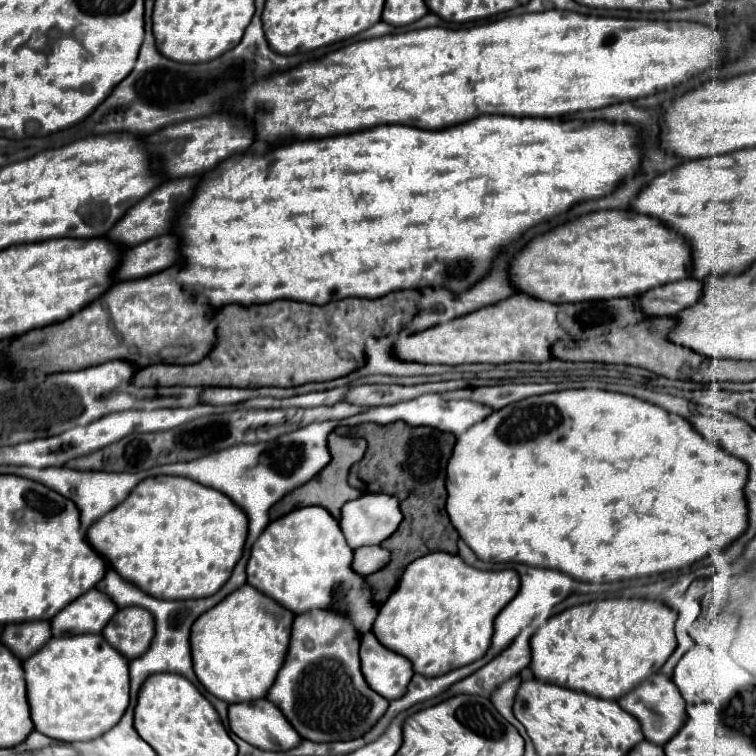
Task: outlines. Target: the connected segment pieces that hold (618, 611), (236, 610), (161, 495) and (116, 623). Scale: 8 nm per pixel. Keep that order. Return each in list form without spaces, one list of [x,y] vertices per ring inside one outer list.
[[[603,599],[571,607],[551,617],[531,641],[531,671],[537,679],[559,687],[569,687],[599,699],[621,699],[639,687],[657,667],[661,667],[677,647],[675,639],[677,613],[667,605],[651,599]]]
[[[243,585],[229,597],[225,597],[219,605],[205,611],[191,629],[191,657],[193,669],[205,689],[221,701],[231,703],[245,703],[265,699],[269,689],[273,687],[279,669],[285,663],[289,641],[291,641],[291,627],[293,627],[295,613],[273,601],[271,597],[259,593],[251,585]]]
[[[159,475],[145,479],[125,503],[117,505],[111,513],[105,513],[93,529],[87,531],[89,543],[105,555],[113,569],[127,581],[137,583],[141,591],[157,599],[199,599],[217,593],[231,577],[233,567],[243,555],[247,539],[247,517],[225,493],[205,487],[187,477]]]
[[[141,607],[119,609],[103,629],[103,637],[127,659],[137,659],[149,649],[155,637],[155,619]]]

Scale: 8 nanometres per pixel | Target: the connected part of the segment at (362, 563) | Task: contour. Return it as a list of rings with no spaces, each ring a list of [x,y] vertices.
[[[367,545],[367,547],[359,547],[355,551],[353,567],[357,567],[359,573],[371,575],[371,573],[383,569],[389,561],[391,561],[389,549],[385,549],[381,545]]]

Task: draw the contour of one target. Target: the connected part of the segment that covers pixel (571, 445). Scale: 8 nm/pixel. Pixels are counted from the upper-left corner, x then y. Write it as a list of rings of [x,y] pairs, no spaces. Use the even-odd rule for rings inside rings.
[[[569,389],[557,393],[545,393],[511,403],[499,411],[493,411],[485,421],[473,425],[469,433],[457,439],[453,455],[447,465],[447,513],[451,523],[459,529],[461,539],[475,551],[481,561],[489,563],[525,563],[531,567],[561,569],[581,581],[609,583],[635,577],[649,577],[667,571],[691,567],[711,551],[723,551],[749,527],[749,511],[745,499],[745,485],[749,479],[749,467],[745,461],[725,453],[717,443],[701,437],[695,427],[681,415],[669,413],[653,403],[637,399],[633,395],[597,391],[597,389]]]

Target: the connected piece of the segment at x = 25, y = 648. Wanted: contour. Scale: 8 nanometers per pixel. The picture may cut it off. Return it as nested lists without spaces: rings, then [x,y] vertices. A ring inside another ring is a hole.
[[[29,621],[21,625],[7,625],[1,635],[1,643],[9,645],[9,649],[17,653],[21,661],[35,655],[41,647],[47,645],[49,639],[51,639],[49,621]]]

